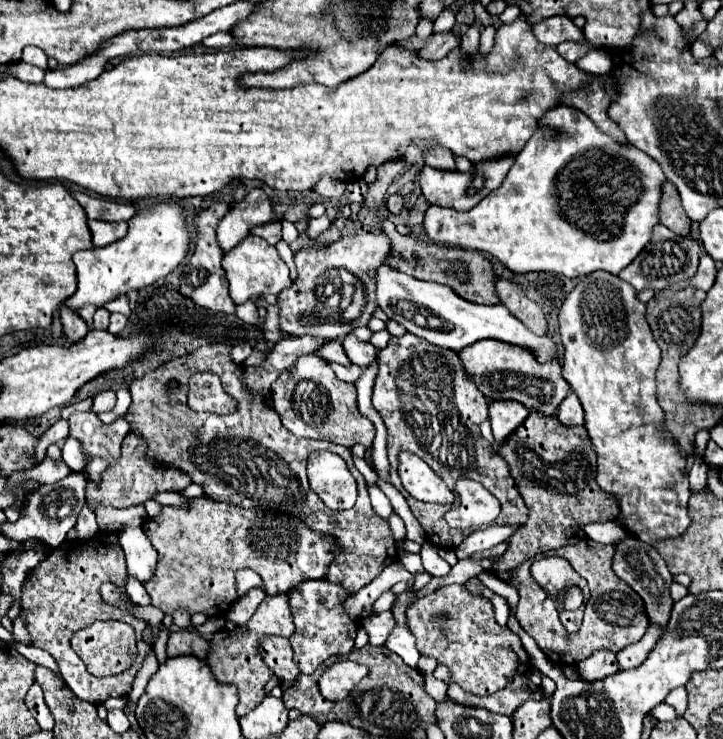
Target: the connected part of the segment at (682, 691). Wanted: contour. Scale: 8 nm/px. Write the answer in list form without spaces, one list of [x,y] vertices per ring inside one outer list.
[[[676,688],[676,690],[672,690],[668,696],[666,696],[666,700],[664,700],[666,704],[670,704],[670,706],[674,706],[674,710],[676,710],[676,714],[678,716],[682,716],[684,712],[686,712],[686,688]]]

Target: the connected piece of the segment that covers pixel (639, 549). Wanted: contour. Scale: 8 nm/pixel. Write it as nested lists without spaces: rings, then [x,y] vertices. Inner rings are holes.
[[[628,536],[624,542],[614,544],[614,562],[612,570],[618,578],[622,578],[644,602],[646,606],[646,616],[650,618],[650,624],[658,624],[662,628],[662,634],[666,632],[666,624],[670,620],[670,610],[672,610],[672,596],[670,596],[670,584],[672,584],[672,574],[662,560],[662,556],[656,552],[654,546],[648,546],[632,536]]]

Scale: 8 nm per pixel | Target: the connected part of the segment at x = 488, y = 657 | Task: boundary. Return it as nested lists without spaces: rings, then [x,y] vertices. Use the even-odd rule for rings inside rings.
[[[452,584],[444,586],[424,598],[420,598],[416,604],[408,608],[408,628],[416,636],[416,646],[422,654],[434,656],[440,664],[446,664],[452,672],[452,682],[460,684],[466,692],[478,694],[478,696],[488,696],[498,690],[502,690],[518,672],[530,670],[530,664],[522,664],[520,660],[520,640],[516,634],[512,634],[508,628],[500,628],[494,620],[494,608],[492,602],[484,596],[474,596],[470,594],[464,586]],[[444,614],[446,620],[442,624],[436,622],[436,618]]]

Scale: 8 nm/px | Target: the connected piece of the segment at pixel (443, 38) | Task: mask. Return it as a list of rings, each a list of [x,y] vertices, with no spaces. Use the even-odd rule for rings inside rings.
[[[448,32],[448,34],[432,34],[428,38],[428,42],[418,50],[418,58],[426,58],[426,60],[444,58],[458,44],[460,44],[460,38],[454,32]]]

